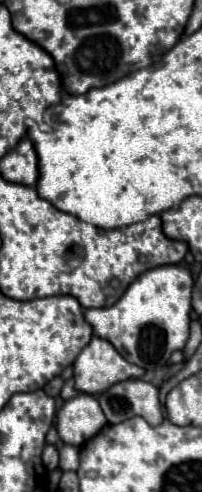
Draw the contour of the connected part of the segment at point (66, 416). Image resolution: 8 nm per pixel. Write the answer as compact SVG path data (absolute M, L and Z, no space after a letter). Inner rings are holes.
M79 393L63 403L57 411L57 433L67 445L83 445L107 425L99 401L91 395Z

